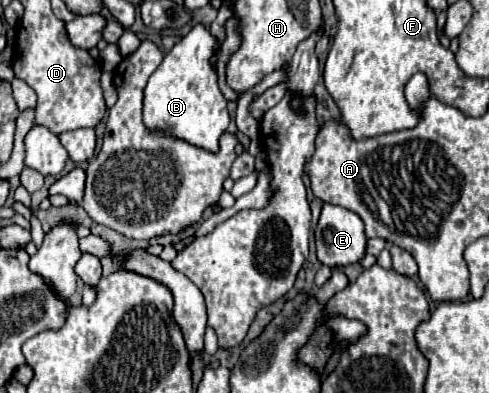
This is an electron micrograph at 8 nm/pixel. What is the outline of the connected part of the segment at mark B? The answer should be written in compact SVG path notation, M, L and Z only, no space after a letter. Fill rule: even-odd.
M198 23L184 35L164 57L160 67L150 75L144 91L144 125L148 129L164 129L166 133L184 139L196 147L216 151L218 139L228 127L226 99L218 89L212 55L218 39L210 27Z

